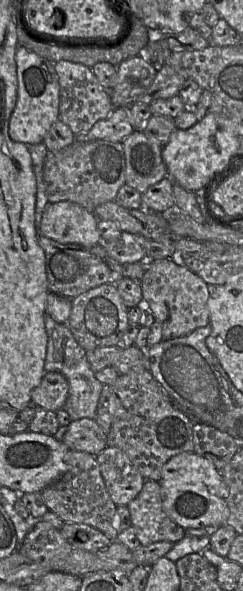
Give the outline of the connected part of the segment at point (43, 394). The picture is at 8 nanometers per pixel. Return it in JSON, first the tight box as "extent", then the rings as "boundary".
{"extent":[31,372,69,411],"boundary":[[[46,372],[40,384],[31,393],[31,400],[51,411],[62,409],[68,397],[69,384],[60,372]]]}

